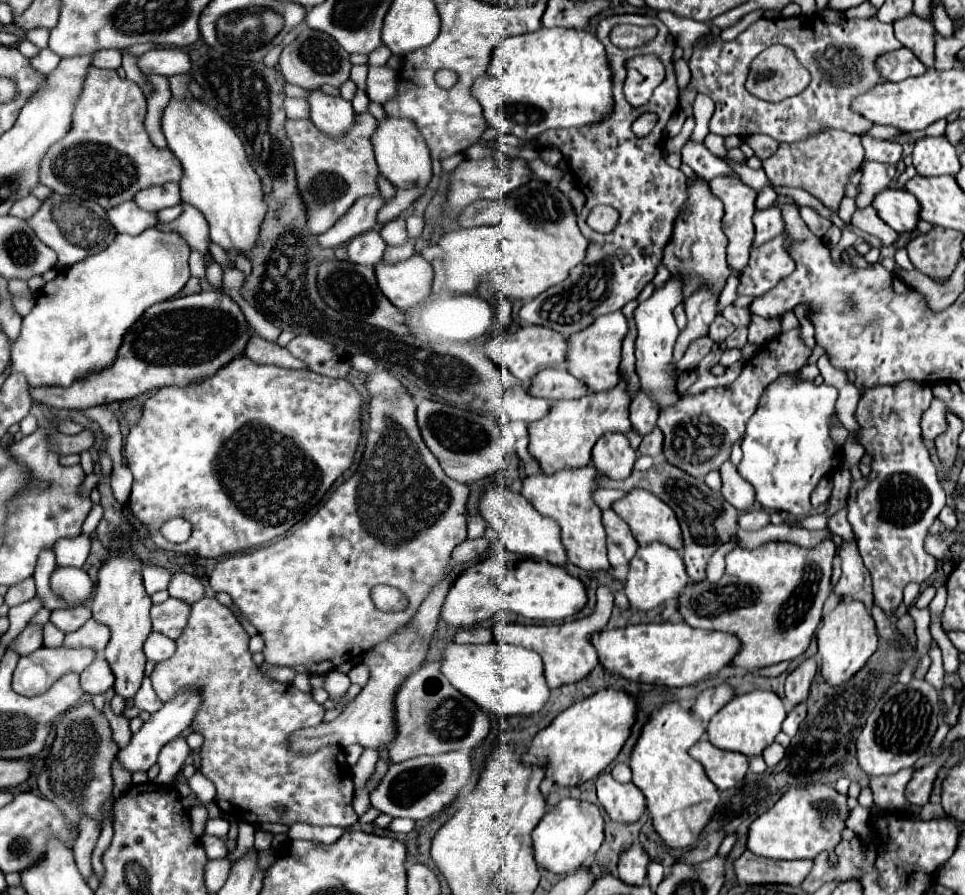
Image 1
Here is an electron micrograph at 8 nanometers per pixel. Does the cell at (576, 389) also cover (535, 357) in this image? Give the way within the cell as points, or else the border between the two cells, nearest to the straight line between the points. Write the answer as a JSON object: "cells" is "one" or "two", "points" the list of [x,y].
{"cells":"two","points":[[526,385],[529,385],[530,381],[532,380],[532,377],[534,375],[537,375],[542,369],[548,367],[564,367]]}

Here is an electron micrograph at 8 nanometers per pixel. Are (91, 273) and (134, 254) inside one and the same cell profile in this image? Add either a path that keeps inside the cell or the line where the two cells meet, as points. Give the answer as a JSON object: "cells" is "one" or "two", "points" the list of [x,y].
{"cells":"one","points":[[112,266]]}

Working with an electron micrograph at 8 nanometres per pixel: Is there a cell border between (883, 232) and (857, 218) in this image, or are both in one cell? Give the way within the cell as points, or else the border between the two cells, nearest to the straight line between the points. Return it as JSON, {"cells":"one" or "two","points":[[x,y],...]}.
{"cells":"one","points":[[870,224]]}

